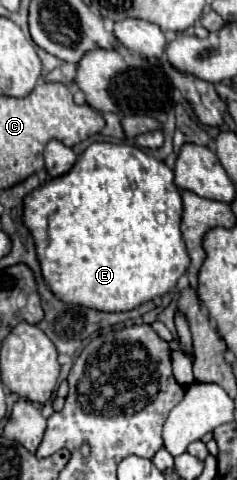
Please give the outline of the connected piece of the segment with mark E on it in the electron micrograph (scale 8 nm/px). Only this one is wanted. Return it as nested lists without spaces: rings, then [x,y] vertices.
[[[94,142],[90,144],[84,154],[80,156],[78,164],[64,176],[54,178],[50,182],[46,182],[44,186],[40,186],[38,190],[32,190],[26,198],[24,198],[24,224],[26,228],[32,232],[34,244],[36,244],[36,254],[40,260],[40,266],[44,262],[44,280],[50,286],[50,290],[68,304],[78,304],[78,306],[88,306],[94,310],[104,310],[104,312],[128,312],[138,308],[144,302],[150,302],[156,296],[164,296],[166,292],[170,292],[178,278],[182,274],[186,274],[188,266],[190,266],[190,258],[180,234],[180,222],[182,222],[182,194],[174,184],[174,172],[160,160],[156,160],[154,156],[142,152],[136,146],[128,146],[128,144],[112,144],[112,142]]]

